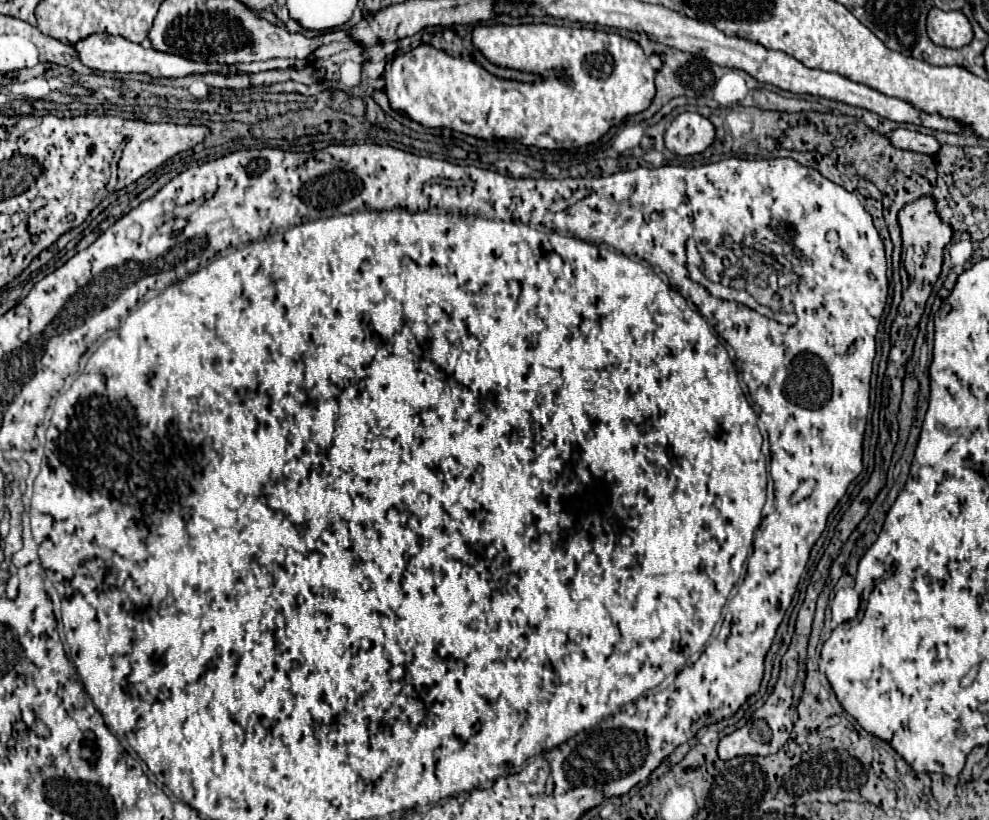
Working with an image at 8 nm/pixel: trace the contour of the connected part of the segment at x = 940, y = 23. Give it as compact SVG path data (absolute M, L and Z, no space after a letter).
M932 8L928 12L928 36L934 44L946 48L962 48L972 40L972 26L962 12L944 12Z

